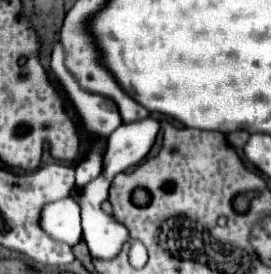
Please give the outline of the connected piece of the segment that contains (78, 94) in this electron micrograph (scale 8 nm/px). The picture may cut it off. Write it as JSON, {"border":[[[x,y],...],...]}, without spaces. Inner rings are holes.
{"border":[[[56,43],[54,51],[52,51],[52,61],[50,61],[52,73],[56,75],[58,83],[66,91],[72,105],[76,107],[88,133],[92,133],[100,139],[106,139],[122,123],[116,103],[104,95],[88,93],[86,89],[82,89],[78,85],[76,77],[66,69],[64,59],[66,59],[64,47],[62,47],[62,43]]]}

